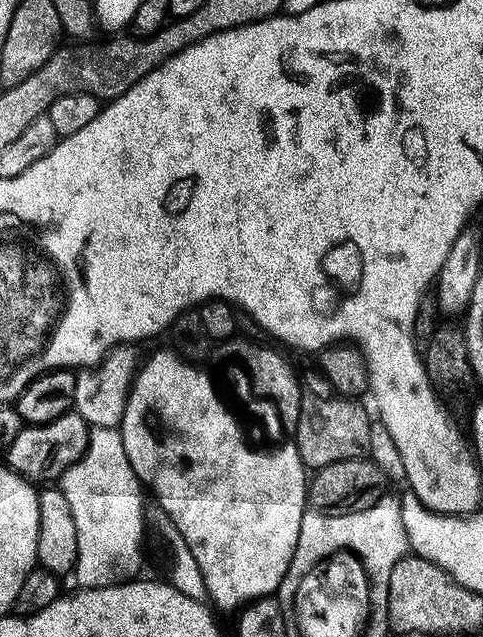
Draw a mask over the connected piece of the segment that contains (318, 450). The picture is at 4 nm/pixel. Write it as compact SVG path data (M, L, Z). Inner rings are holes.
M305 390L300 420L294 432L294 442L305 468L319 469L334 462L362 459L369 454L370 429L373 420L368 411L352 397L327 399L320 391Z

